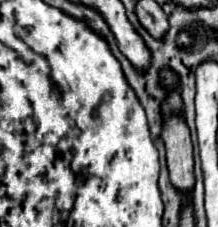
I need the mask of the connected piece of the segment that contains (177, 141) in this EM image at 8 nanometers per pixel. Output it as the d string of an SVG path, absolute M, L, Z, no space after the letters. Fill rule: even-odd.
M167 116L163 124L163 140L167 148L167 166L171 182L177 188L191 190L195 184L195 176L193 176L193 146L187 124L177 116Z

